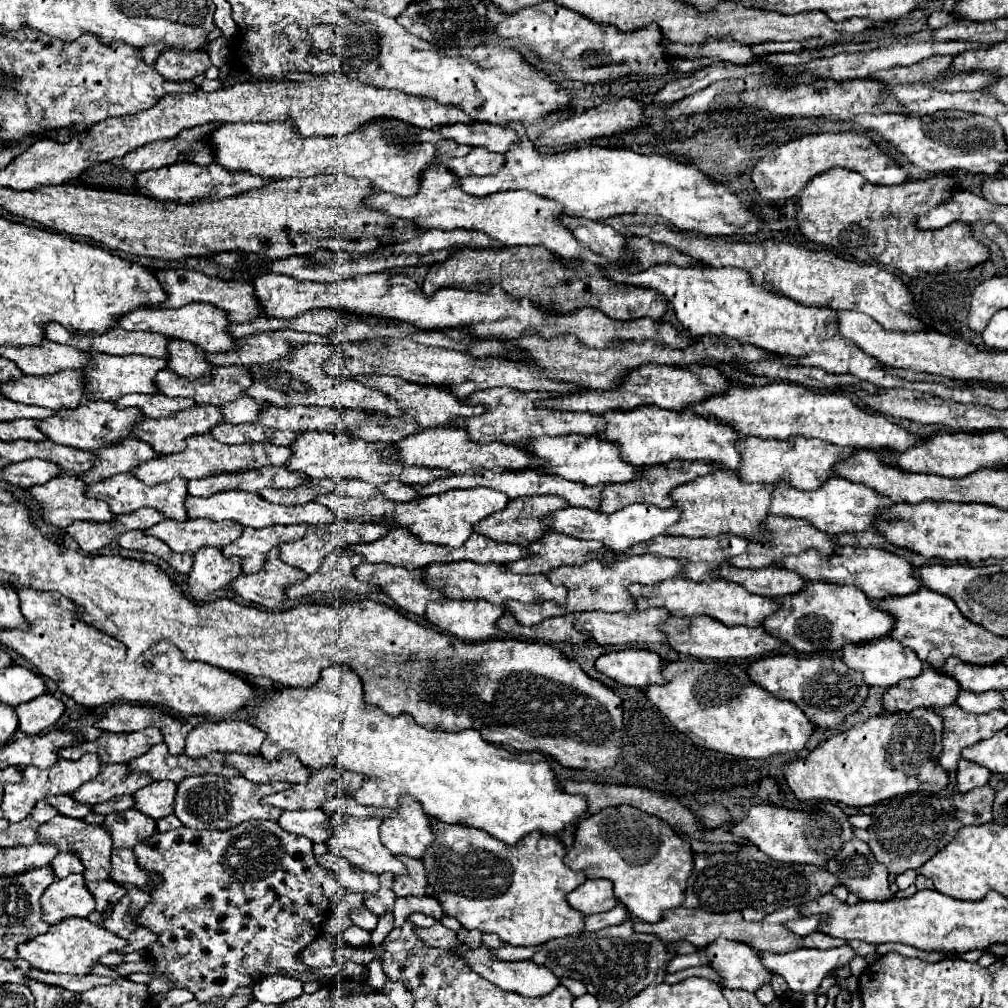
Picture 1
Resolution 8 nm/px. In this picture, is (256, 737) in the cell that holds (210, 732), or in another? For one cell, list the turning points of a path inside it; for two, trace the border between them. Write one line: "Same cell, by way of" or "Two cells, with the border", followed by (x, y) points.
Same cell, by way of (255, 740)

